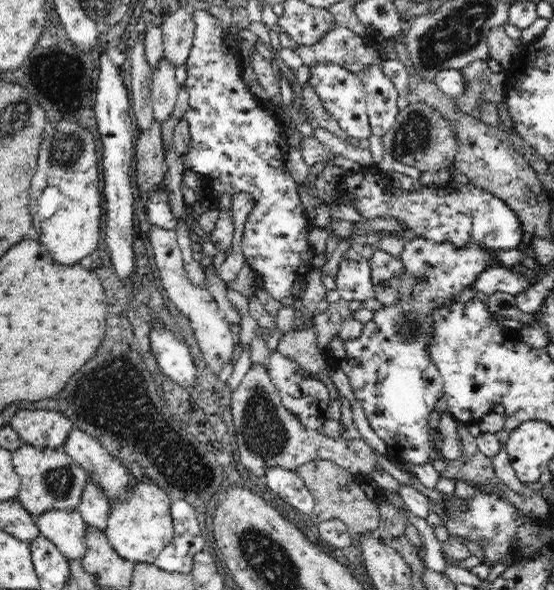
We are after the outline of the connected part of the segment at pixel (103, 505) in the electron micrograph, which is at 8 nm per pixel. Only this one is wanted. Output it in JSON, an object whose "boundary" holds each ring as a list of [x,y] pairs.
{"boundary":[[[89,481],[86,483],[84,491],[81,492],[78,510],[86,526],[93,526],[102,532],[105,531],[111,503],[105,492],[97,487],[97,484],[89,483]]]}

